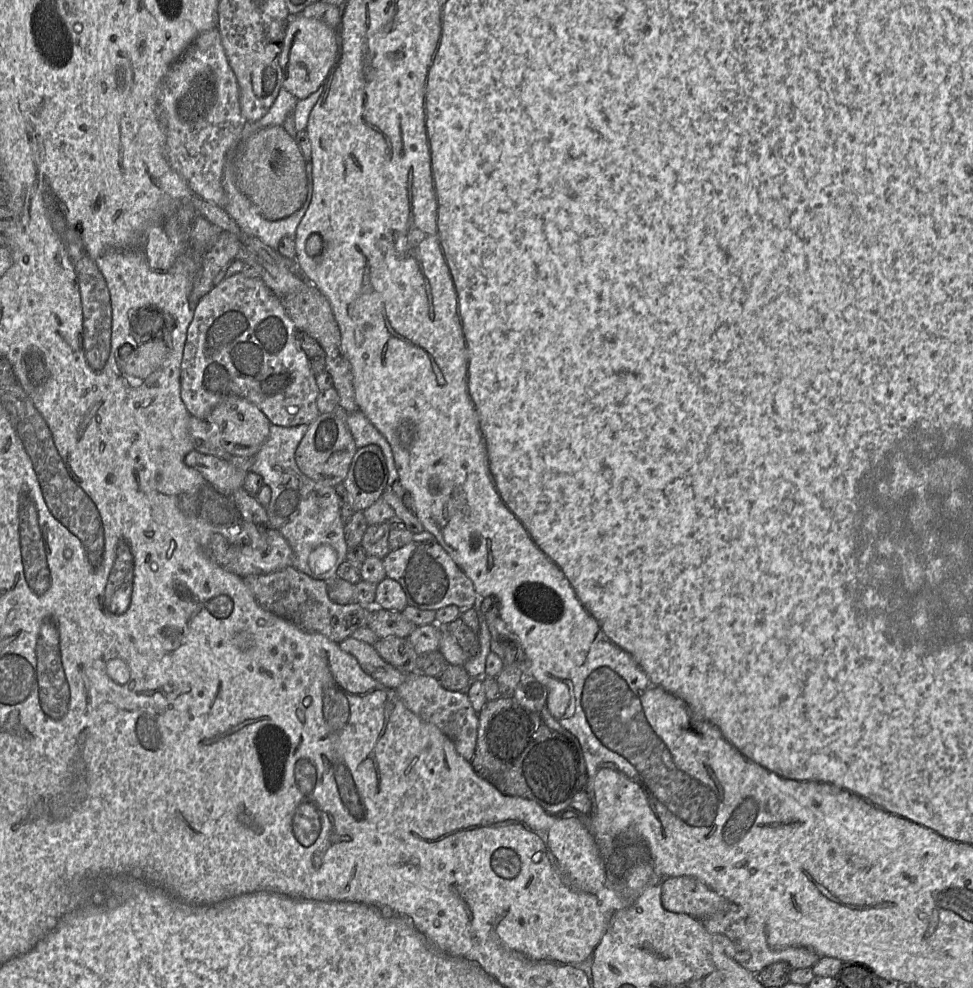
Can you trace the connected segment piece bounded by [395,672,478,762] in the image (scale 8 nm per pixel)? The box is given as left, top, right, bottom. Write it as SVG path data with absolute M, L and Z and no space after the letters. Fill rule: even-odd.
M421 672L406 673L405 681L396 689L398 698L414 714L435 725L454 744L456 752L466 761L473 759L478 727L478 715L466 693L445 689L438 679Z

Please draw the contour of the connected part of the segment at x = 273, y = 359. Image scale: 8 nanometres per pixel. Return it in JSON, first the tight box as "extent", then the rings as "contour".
{"extent":[181,273,320,426],"contour":[[[236,273],[216,284],[197,303],[183,350],[181,398],[190,416],[207,421],[209,426],[208,417],[214,407],[223,397],[234,395],[256,405],[273,425],[309,425],[320,414],[316,403],[320,390],[306,354],[296,343],[295,331],[296,327],[287,315],[281,298],[261,278],[247,278]]]}

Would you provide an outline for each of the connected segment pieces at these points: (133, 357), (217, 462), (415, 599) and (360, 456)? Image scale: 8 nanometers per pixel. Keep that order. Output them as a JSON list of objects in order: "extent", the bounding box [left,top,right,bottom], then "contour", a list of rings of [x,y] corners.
[{"extent":[117,338,167,379],"contour":[[[155,338],[150,342],[140,342],[125,357],[118,356],[117,364],[123,375],[145,379],[163,365],[167,353],[165,341]]]},{"extent":[184,449,248,496],"contour":[[[196,449],[189,452],[184,461],[189,467],[197,469],[206,482],[223,496],[230,496],[235,490],[242,488],[248,473],[226,460]]]},{"extent":[383,539,478,611],"contour":[[[436,539],[411,541],[397,550],[390,551],[383,559],[386,576],[402,587],[410,606],[437,611],[446,606],[477,608],[478,596],[474,585]]]},{"extent":[342,444,387,511],"contour":[[[375,444],[356,450],[342,482],[353,511],[363,511],[376,502],[387,486],[387,466],[381,448]]]}]

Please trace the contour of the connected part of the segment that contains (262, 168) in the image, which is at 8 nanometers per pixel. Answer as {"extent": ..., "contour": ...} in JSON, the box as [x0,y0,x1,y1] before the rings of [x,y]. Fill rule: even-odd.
{"extent":[233,126,307,221],"contour":[[[270,126],[248,138],[233,153],[236,185],[269,221],[286,218],[299,210],[307,196],[306,161],[282,126]]]}

